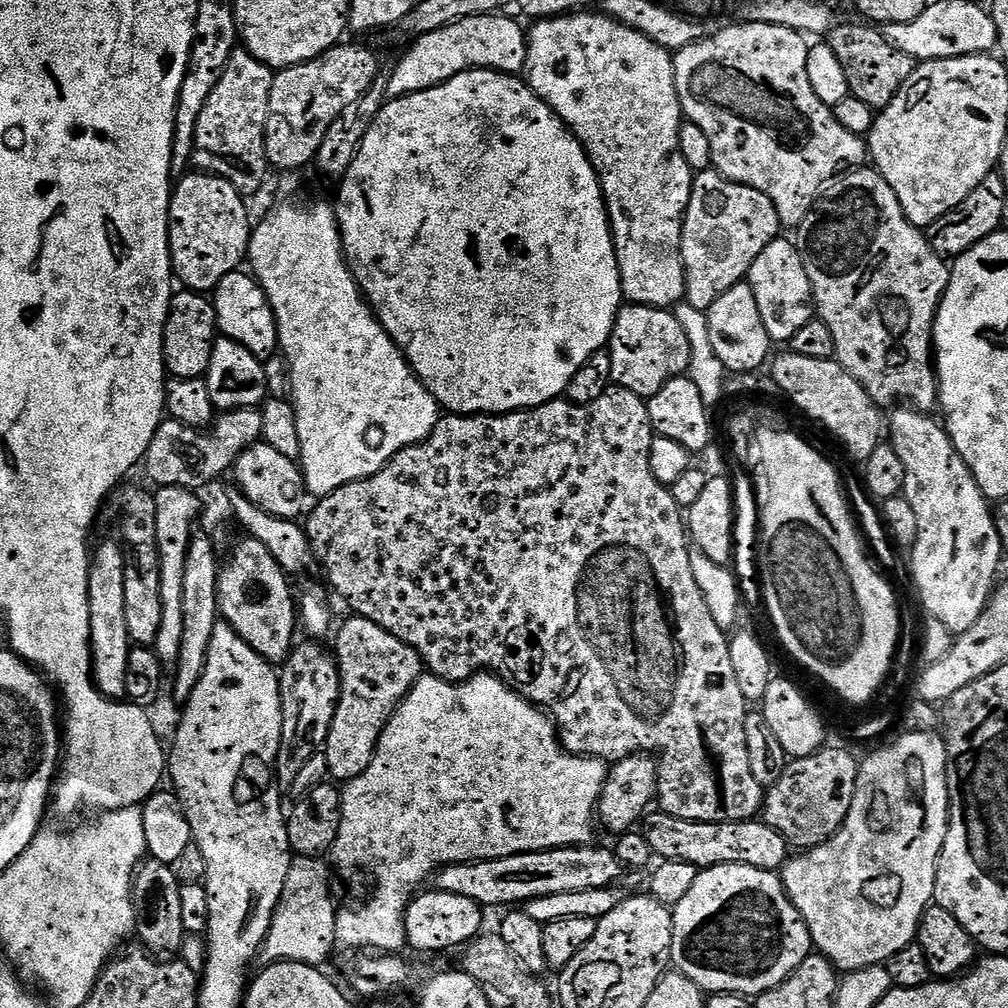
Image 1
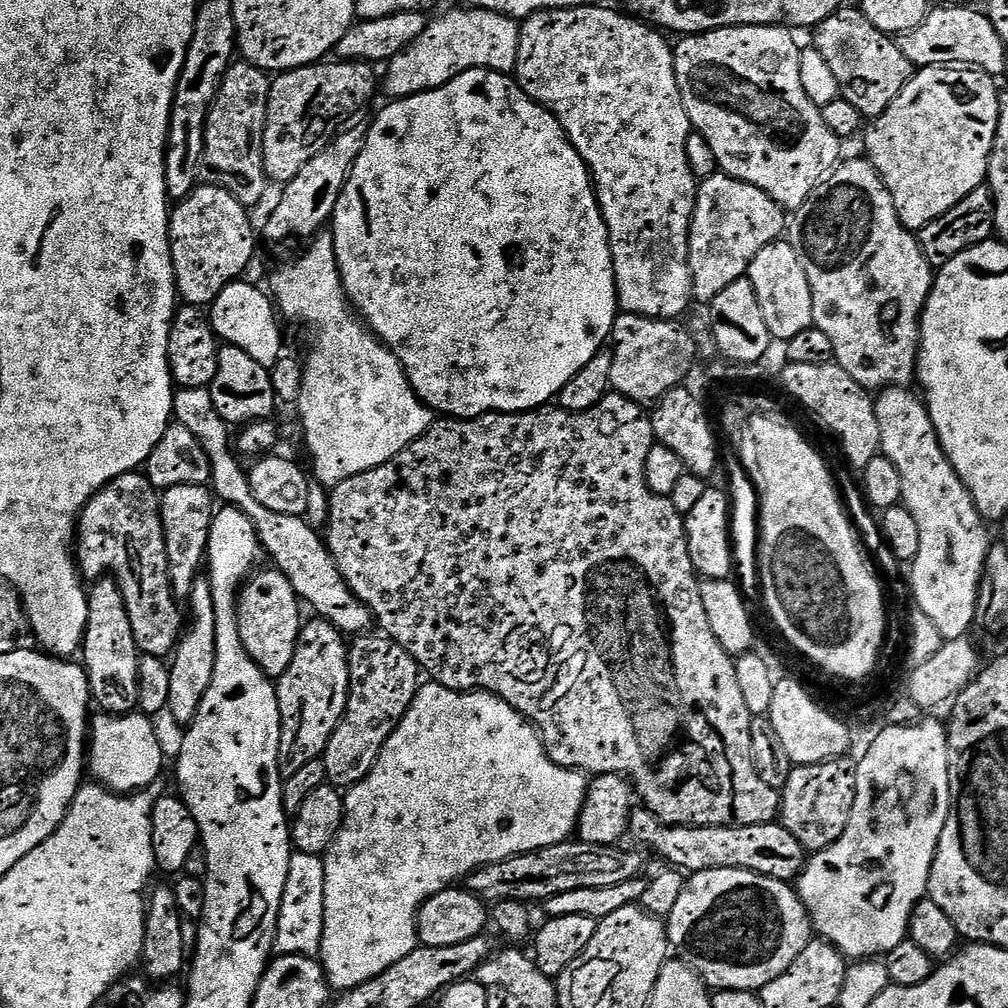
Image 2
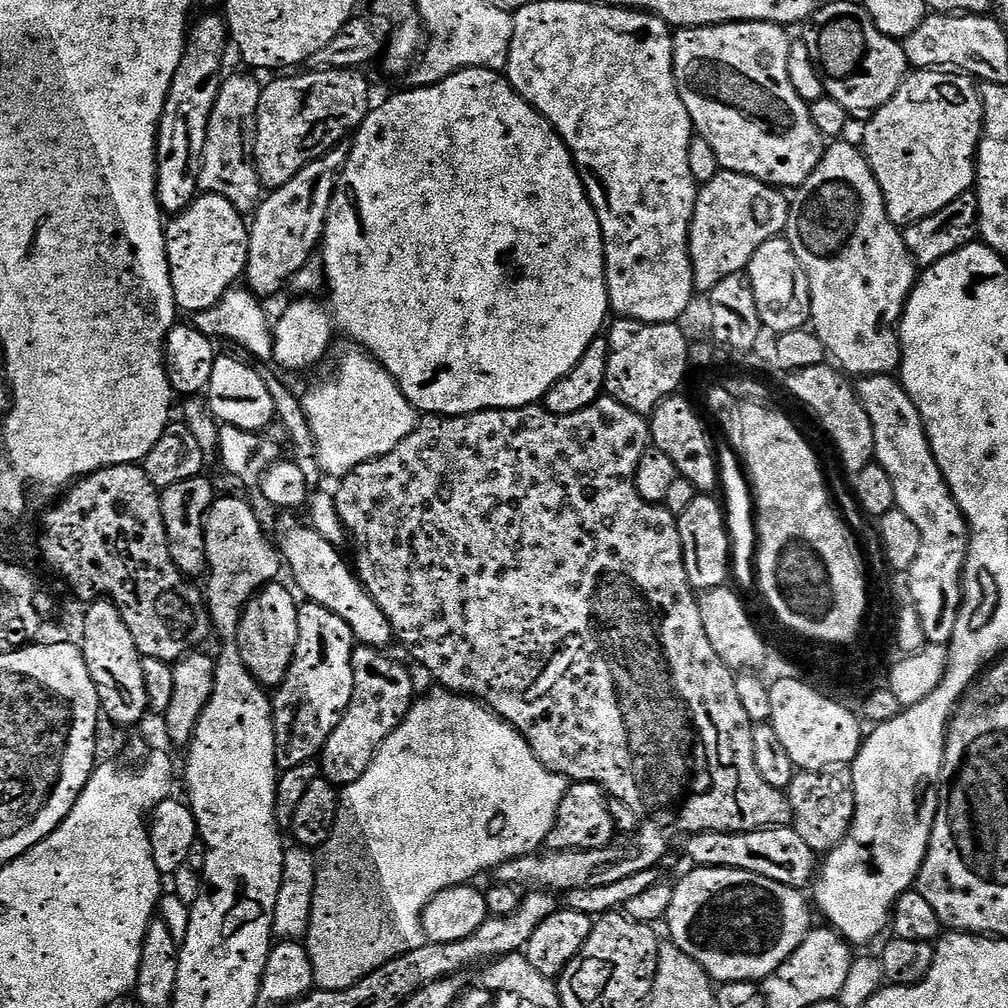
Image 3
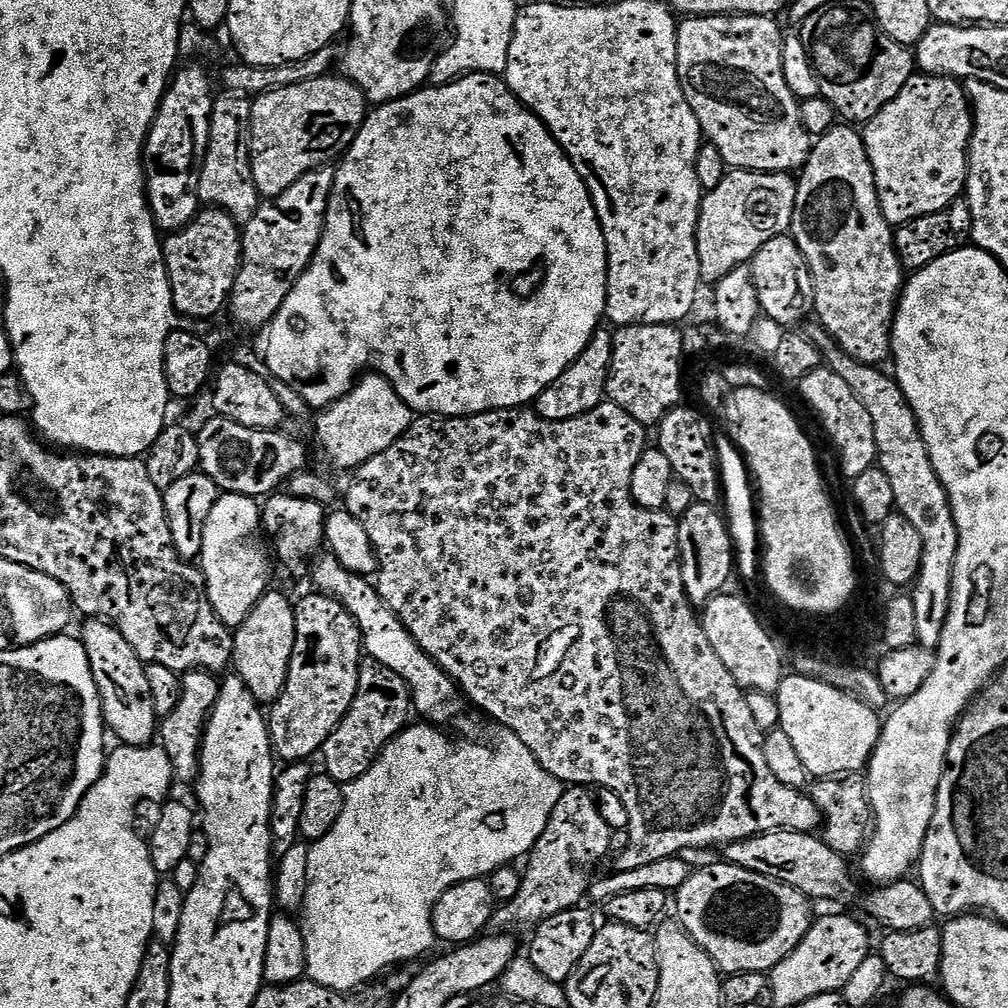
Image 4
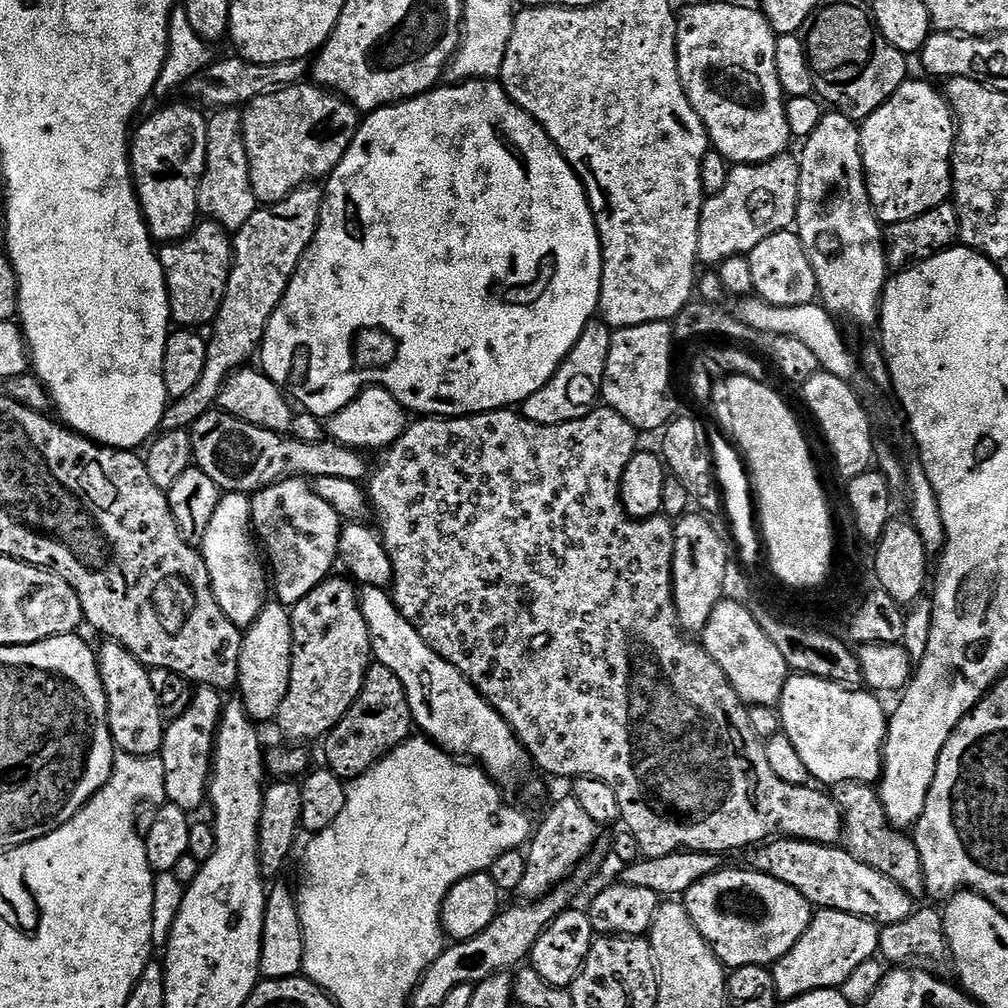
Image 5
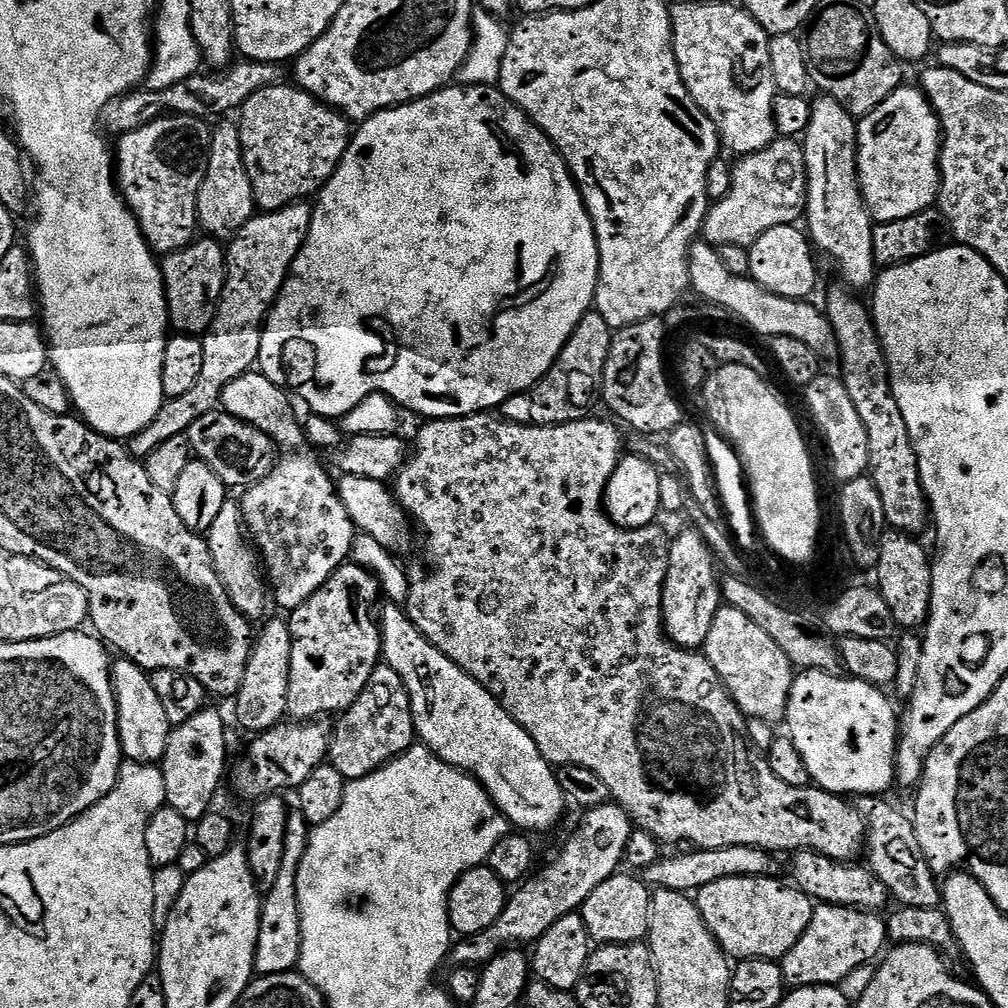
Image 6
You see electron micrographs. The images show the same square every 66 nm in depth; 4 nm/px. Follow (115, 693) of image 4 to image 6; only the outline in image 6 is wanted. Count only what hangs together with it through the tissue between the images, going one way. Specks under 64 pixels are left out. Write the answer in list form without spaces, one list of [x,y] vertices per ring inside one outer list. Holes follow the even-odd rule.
[[[117,659],[111,665],[112,686],[116,689],[116,713],[120,731],[120,750],[125,761],[134,764],[159,765],[166,754],[166,742],[173,725],[166,718],[166,710],[152,685],[151,675],[133,660]]]

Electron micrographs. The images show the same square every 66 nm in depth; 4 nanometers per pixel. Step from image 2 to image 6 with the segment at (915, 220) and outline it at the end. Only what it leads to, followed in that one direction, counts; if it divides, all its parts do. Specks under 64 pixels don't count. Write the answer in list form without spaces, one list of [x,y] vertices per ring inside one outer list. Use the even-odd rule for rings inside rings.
[[[901,86],[886,102],[859,121],[856,129],[856,165],[860,171],[860,189],[873,221],[885,224],[902,218],[917,216],[933,207],[940,198],[940,119],[932,103],[919,87]]]

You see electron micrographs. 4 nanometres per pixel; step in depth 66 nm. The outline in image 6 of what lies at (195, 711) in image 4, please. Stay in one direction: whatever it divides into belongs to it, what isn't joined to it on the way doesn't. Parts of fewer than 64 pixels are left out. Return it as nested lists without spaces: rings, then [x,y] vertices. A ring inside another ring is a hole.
[[[206,706],[194,714],[194,718],[175,725],[166,742],[164,759],[158,767],[162,782],[166,782],[167,807],[178,810],[178,814],[189,822],[200,821],[213,811],[216,791],[228,768],[228,736],[224,733],[224,720],[219,710]]]

